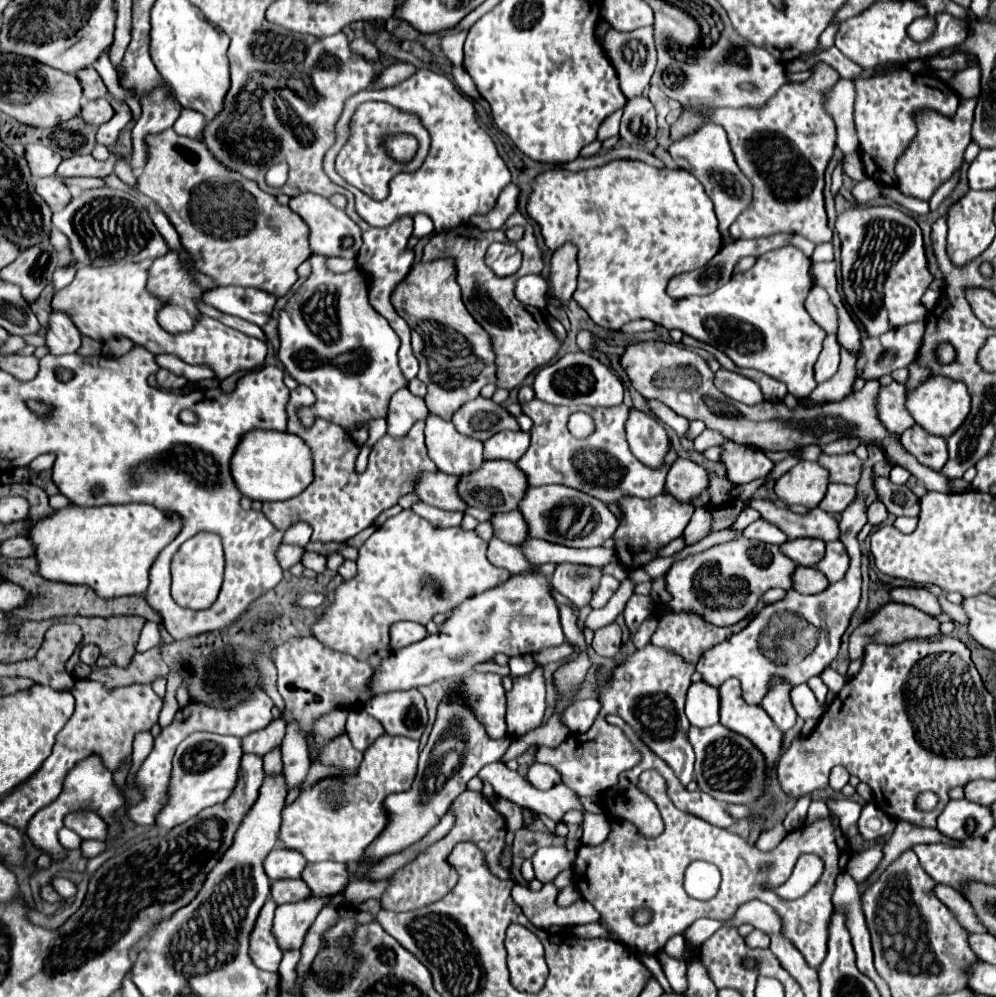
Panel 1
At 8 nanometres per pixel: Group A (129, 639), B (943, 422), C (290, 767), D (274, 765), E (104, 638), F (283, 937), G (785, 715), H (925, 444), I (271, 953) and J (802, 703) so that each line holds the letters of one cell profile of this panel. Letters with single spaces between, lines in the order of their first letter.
A E
B
C
D
F
G
H
I
J

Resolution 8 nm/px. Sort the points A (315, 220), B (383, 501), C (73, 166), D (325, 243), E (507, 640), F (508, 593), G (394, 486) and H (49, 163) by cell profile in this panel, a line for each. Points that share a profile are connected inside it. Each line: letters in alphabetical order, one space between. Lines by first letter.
A D
B G
C
E F
H

